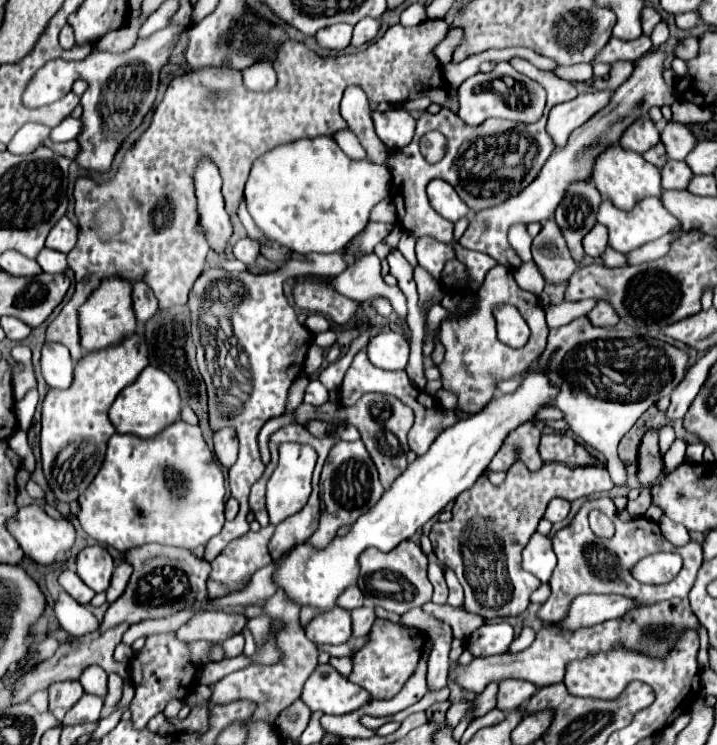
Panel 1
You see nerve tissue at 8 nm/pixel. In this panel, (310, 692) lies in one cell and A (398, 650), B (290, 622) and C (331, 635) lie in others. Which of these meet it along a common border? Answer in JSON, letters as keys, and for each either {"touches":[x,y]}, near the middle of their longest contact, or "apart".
{"A":{"touches":[361,686]},"B":{"touches":[306,680]},"C":"apart"}

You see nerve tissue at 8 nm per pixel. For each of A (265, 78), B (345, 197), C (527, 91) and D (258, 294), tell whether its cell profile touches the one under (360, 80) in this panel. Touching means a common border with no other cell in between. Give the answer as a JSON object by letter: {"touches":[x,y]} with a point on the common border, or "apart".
{"A":{"touches":[260,91]},"B":{"touches":[275,147]},"C":{"touches":[458,104]},"D":{"touches":[193,284]}}

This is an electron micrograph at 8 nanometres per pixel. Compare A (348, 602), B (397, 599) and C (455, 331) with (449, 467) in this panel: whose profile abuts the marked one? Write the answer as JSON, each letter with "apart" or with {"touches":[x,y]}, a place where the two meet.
{"A":{"touches":[342,592]},"B":{"touches":[378,549]},"C":{"touches":[484,406]}}

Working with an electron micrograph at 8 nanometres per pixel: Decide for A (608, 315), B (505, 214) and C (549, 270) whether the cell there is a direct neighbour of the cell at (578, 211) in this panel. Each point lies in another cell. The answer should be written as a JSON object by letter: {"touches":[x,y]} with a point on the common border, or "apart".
{"A":"apart","B":{"touches":[566,190]},"C":{"touches":[566,241]}}

